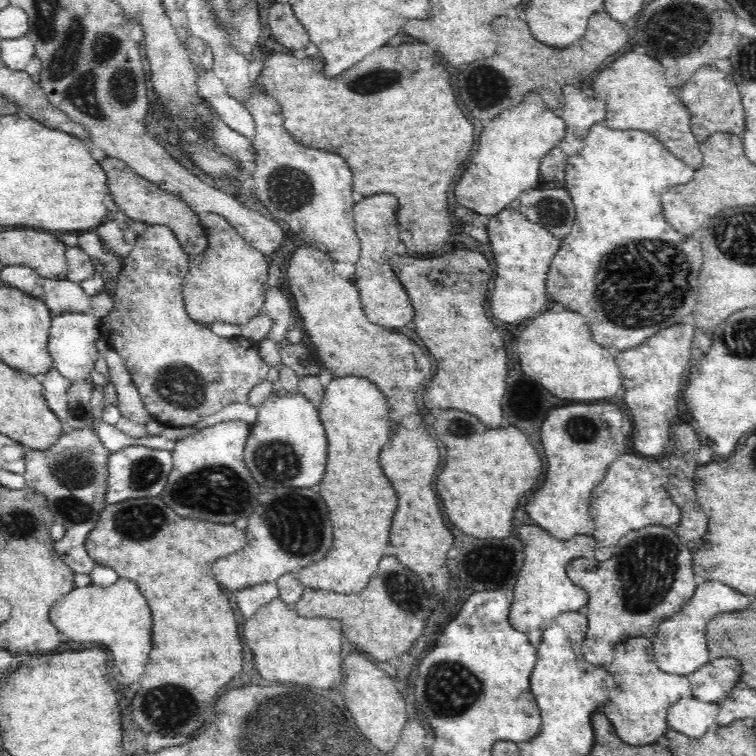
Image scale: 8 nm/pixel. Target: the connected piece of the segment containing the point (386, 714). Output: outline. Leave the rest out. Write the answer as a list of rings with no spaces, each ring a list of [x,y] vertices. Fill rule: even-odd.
[[[350,654],[342,663],[342,672],[346,674],[346,706],[352,712],[358,728],[382,752],[394,750],[408,721],[406,702],[396,690],[394,680],[360,654]]]

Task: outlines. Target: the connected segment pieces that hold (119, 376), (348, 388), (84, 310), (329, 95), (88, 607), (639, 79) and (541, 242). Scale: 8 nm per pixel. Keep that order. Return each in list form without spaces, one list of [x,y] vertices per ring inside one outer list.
[[[100,336],[96,346],[102,348],[101,353],[107,360],[107,365],[110,370],[110,378],[112,378],[110,386],[116,389],[116,403],[122,417],[132,420],[138,424],[146,424],[153,416],[145,407],[144,401],[140,396],[138,387],[134,384],[132,375],[128,373],[124,359],[110,348],[110,343]]]
[[[346,376],[332,379],[325,386],[319,415],[328,434],[328,466],[326,476],[320,482],[320,494],[328,504],[330,520],[334,524],[334,544],[324,560],[314,562],[295,572],[302,586],[316,590],[333,590],[342,594],[352,594],[366,588],[370,576],[376,572],[384,548],[390,542],[390,526],[394,512],[398,508],[398,496],[390,480],[380,468],[382,446],[390,438],[389,402],[384,393],[370,379],[363,376]]]
[[[67,278],[64,280],[44,279],[42,297],[53,316],[61,314],[90,315],[90,297],[84,293],[80,284]]]
[[[402,44],[402,46],[384,46],[378,48],[374,54],[366,56],[362,62],[354,64],[350,70],[346,70],[344,74],[340,74],[338,78],[328,78],[322,74],[325,64],[320,56],[305,56],[305,55],[289,55],[288,53],[274,53],[270,55],[264,62],[263,68],[260,71],[257,82],[263,86],[274,98],[278,99],[281,108],[283,109],[283,117],[285,118],[285,129],[291,134],[298,143],[308,148],[320,148],[332,154],[342,156],[348,166],[352,168],[354,174],[354,190],[360,192],[362,196],[370,196],[370,194],[380,194],[380,192],[390,192],[394,196],[398,196],[400,200],[400,210],[398,210],[397,221],[402,228],[399,236],[402,243],[407,247],[406,254],[414,255],[415,253],[431,254],[435,251],[442,252],[446,245],[449,244],[449,234],[452,228],[452,218],[448,214],[448,188],[452,184],[452,178],[458,172],[458,156],[460,156],[460,164],[464,164],[464,160],[468,158],[468,152],[472,150],[474,144],[474,124],[464,116],[464,112],[458,106],[454,88],[450,84],[450,74],[444,66],[444,58],[436,56],[436,52],[426,46],[426,44]]]
[[[118,577],[110,586],[75,586],[55,602],[50,609],[50,618],[70,640],[96,642],[112,652],[114,676],[120,684],[134,684],[142,678],[152,650],[152,612],[136,582]]]
[[[630,52],[612,62],[606,70],[601,70],[593,80],[590,92],[606,105],[604,124],[607,127],[614,130],[643,130],[656,137],[688,166],[693,169],[702,166],[701,143],[694,138],[689,110],[678,96],[674,96],[674,90],[664,78],[664,66],[658,60],[646,54]]]
[[[504,209],[485,221],[496,262],[494,273],[496,290],[492,292],[492,300],[490,300],[492,314],[508,324],[538,316],[546,306],[544,298],[546,298],[548,268],[562,240],[552,236],[542,225],[530,222],[519,210]]]

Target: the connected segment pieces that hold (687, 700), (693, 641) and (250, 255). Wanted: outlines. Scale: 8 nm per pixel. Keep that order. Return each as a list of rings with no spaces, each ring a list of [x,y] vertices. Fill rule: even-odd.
[[[684,696],[668,709],[668,724],[690,738],[702,738],[717,723],[719,702],[702,702],[694,696]]]
[[[709,580],[697,585],[693,597],[676,614],[669,616],[651,638],[654,662],[668,674],[689,675],[708,664],[710,651],[707,647],[707,626],[713,616],[739,611],[750,604],[750,599],[734,587],[718,580]]]
[[[221,214],[199,215],[209,246],[196,260],[205,266],[190,266],[183,284],[183,297],[190,318],[202,324],[228,322],[245,325],[263,312],[268,292],[268,258],[252,247]]]

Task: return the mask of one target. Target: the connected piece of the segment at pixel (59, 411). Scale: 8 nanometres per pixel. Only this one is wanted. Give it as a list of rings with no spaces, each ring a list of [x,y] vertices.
[[[55,366],[44,374],[44,382],[42,382],[42,395],[46,399],[46,403],[54,412],[54,415],[61,421],[67,419],[68,414],[68,388],[70,388],[72,380],[64,378],[58,373]]]

